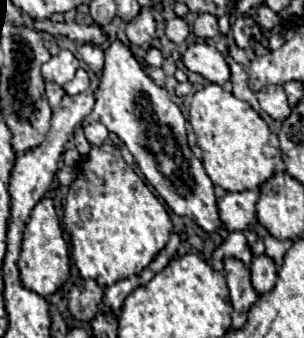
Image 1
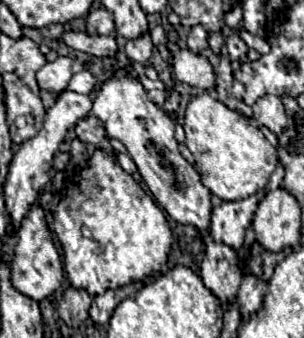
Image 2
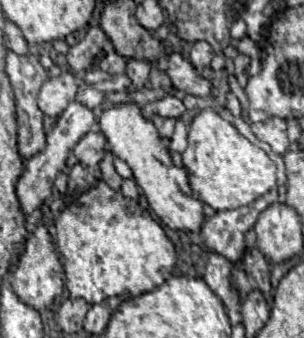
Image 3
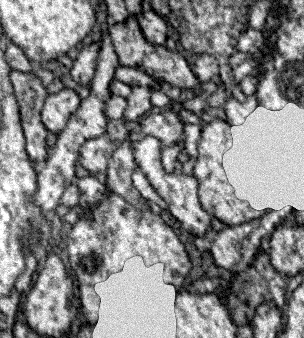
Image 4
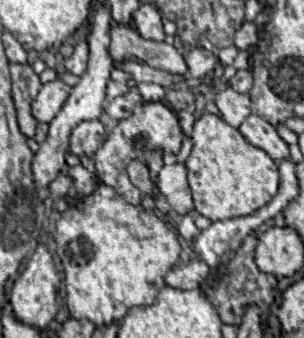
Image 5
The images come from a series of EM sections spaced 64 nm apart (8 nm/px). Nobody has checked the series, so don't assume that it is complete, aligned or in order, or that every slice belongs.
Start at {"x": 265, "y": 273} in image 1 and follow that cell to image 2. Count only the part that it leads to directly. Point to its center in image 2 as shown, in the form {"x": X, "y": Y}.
{"x": 251, "y": 295}

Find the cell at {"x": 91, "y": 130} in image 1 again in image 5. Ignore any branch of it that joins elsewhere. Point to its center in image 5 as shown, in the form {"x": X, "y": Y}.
{"x": 86, "y": 138}

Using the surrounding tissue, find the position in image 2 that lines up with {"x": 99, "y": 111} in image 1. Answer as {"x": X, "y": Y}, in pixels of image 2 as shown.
{"x": 96, "y": 111}

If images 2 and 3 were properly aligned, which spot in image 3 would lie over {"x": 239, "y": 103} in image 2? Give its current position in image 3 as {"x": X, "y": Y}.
{"x": 244, "y": 119}

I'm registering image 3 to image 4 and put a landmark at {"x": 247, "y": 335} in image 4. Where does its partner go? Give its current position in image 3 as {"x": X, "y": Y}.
{"x": 236, "y": 330}

